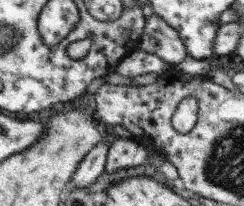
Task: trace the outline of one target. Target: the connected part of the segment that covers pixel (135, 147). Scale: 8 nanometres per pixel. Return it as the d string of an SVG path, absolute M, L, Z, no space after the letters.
M114 138L112 146L108 148L108 158L102 174L112 174L116 170L128 170L146 164L146 146L138 140L120 140Z

